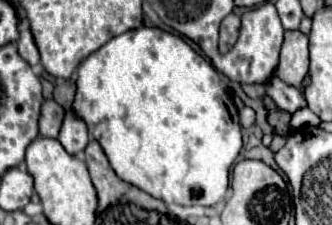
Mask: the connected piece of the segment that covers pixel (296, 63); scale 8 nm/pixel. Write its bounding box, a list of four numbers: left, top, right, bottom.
[276,31,308,85]

